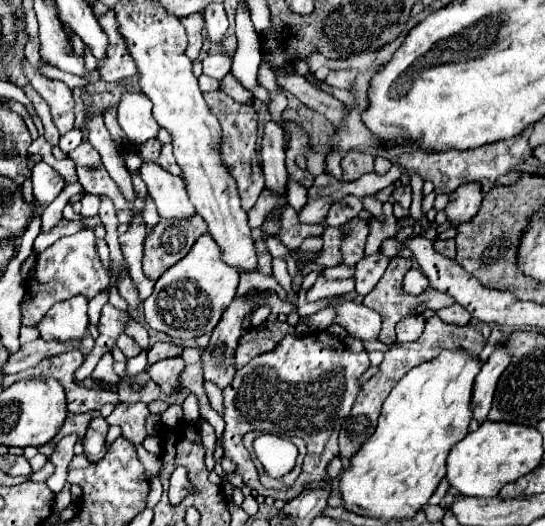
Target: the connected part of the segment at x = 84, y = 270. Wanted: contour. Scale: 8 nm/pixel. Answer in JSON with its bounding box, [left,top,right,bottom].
[23,228,109,326]

